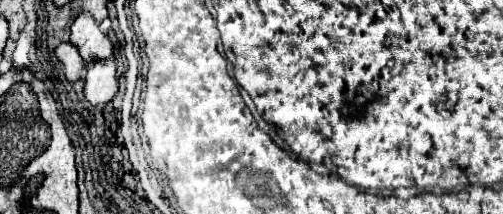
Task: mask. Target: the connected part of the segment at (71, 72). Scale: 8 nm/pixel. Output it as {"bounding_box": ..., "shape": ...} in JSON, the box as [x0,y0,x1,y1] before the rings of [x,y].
{"bounding_box":[54,43,84,83],"shape":[[[60,43],[56,49],[54,49],[58,61],[62,63],[64,67],[64,73],[66,73],[66,79],[70,83],[78,81],[78,73],[84,69],[84,61],[78,53],[78,49],[74,49],[72,43]]]}

